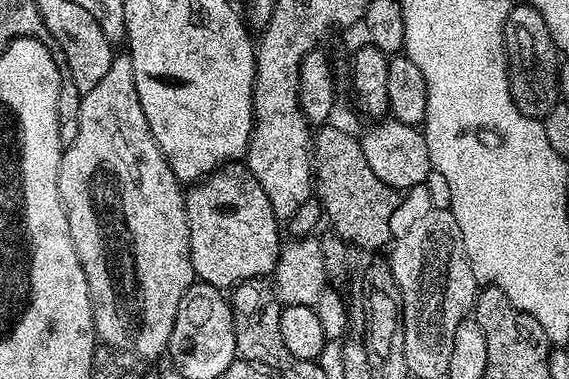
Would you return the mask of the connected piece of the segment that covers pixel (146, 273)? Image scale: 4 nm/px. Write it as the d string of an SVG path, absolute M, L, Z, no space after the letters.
M120 52L113 56L110 71L106 71L106 76L89 93L81 96L78 136L74 138L74 143L63 146L60 155L60 170L58 171L58 187L70 223L70 239L74 243L74 251L78 251L78 259L82 263L82 271L86 275L97 338L105 346L111 347L121 354L133 353L134 356L141 357L144 361L152 361L155 357L161 356L163 358L167 354L170 331L174 331L174 319L178 315L178 303L182 299L182 295L186 295L186 291L197 280L197 276L190 259L190 235L188 234L188 220L184 210L185 190L182 188L182 182L178 180L171 167L166 163L166 159L150 131L146 111L142 111L142 103L138 99L138 87L134 83L134 63L131 56L127 52Z

